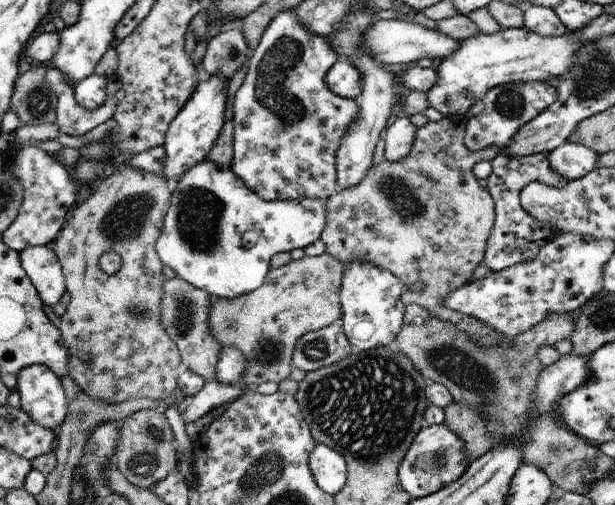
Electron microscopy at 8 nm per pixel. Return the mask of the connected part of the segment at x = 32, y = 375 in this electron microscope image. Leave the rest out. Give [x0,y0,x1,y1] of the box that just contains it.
[16,364,70,431]

